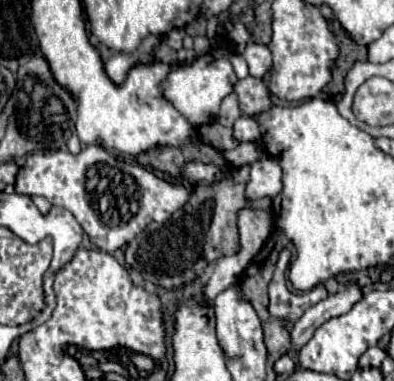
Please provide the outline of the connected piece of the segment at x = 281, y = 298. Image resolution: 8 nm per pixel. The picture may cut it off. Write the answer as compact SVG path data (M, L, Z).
M283 249L279 253L275 273L269 283L269 313L273 317L283 317L295 323L311 305L327 297L327 289L323 285L317 285L307 293L291 293L285 283L285 271L289 267L289 259L291 259L289 249Z

